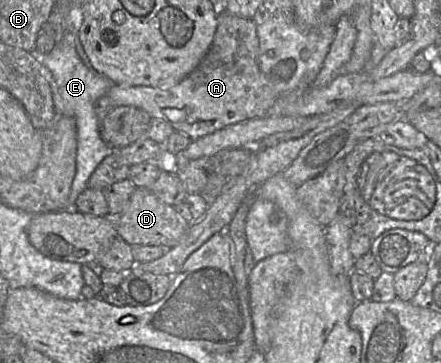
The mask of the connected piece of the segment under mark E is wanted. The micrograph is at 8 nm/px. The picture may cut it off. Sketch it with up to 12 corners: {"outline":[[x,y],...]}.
{"outline":[[65,32],[29,52],[54,78],[58,115],[76,124],[76,174],[67,204],[113,150],[93,107],[112,83],[84,65]]}

